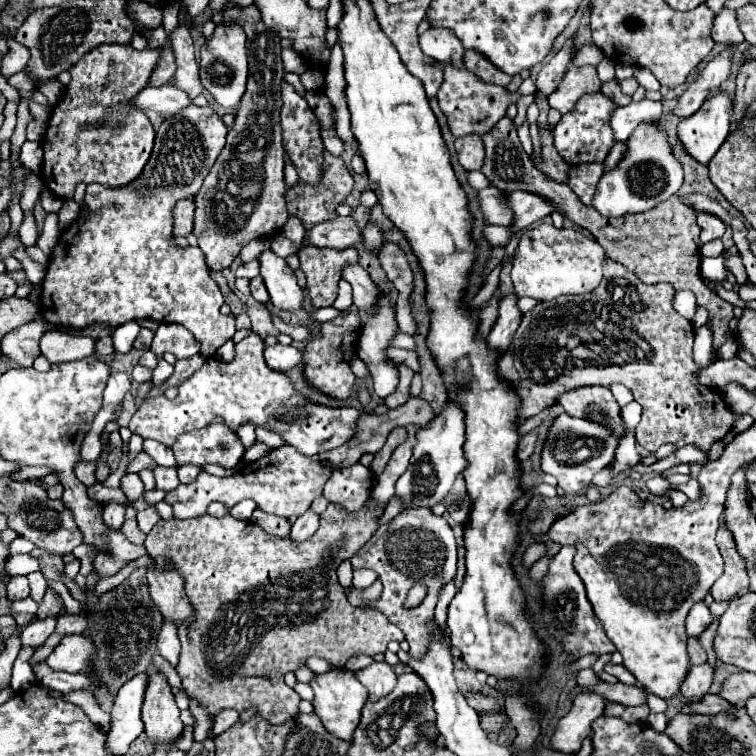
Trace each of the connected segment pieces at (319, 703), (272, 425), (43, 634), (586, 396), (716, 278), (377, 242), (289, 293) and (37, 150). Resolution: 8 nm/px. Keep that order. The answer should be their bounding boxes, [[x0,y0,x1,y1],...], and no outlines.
[[310,671,368,743],[130,333,360,455],[20,617,56,647],[558,387,624,441],[700,247,738,289],[364,223,384,255],[260,249,304,313],[22,141,42,173]]

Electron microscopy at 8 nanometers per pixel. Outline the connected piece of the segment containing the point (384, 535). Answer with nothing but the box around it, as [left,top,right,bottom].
[350,509,456,659]

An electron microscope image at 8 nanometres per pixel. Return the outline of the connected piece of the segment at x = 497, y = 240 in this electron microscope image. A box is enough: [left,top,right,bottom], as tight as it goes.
[484,225,512,245]

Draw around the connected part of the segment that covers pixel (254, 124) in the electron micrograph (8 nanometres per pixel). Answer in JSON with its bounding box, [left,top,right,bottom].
[194,7,288,271]

